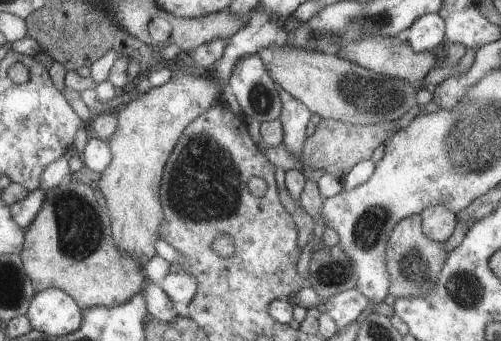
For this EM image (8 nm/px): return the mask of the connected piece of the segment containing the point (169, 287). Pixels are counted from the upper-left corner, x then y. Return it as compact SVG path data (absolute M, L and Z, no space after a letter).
M185 271L170 272L161 288L172 298L180 316L187 316L188 306L198 293L197 279Z

